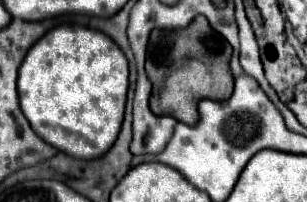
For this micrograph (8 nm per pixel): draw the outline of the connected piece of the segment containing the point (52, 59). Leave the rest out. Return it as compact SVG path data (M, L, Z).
M61 25L47 31L27 53L25 61L19 67L17 93L19 105L31 129L37 131L45 143L57 147L59 151L75 157L75 159L99 159L103 157L115 143L125 111L129 87L129 65L121 49L103 33L81 27L81 25Z

